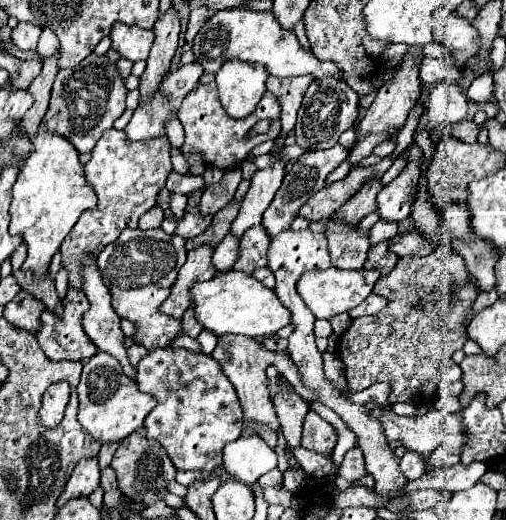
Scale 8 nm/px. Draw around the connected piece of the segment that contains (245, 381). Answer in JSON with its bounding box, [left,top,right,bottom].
[212,337,317,435]

